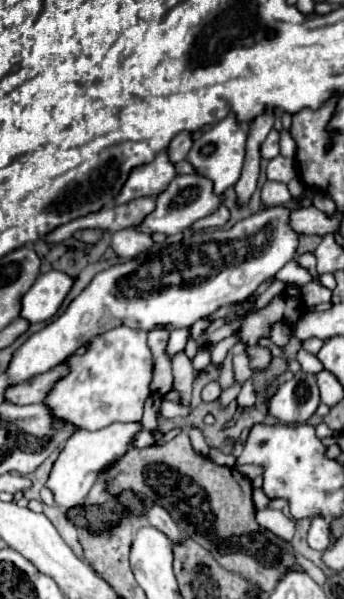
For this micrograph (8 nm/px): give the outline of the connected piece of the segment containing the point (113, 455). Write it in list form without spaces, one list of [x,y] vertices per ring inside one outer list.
[[[137,423],[137,425],[109,425],[99,431],[77,431],[75,435],[71,435],[71,439],[67,441],[59,459],[55,461],[51,475],[45,483],[45,487],[55,497],[55,503],[65,511],[85,505],[87,493],[91,491],[93,483],[99,479],[99,475],[105,469],[109,469],[109,465],[113,465],[113,461],[117,461],[119,457],[123,457],[129,451],[133,435],[139,429],[141,429],[141,423]]]

